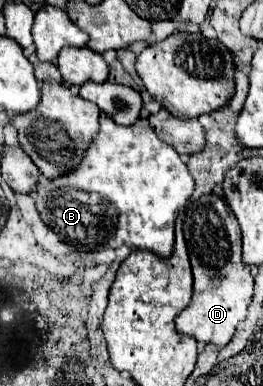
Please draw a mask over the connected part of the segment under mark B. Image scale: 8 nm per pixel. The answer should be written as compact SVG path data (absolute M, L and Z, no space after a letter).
M100 115L100 131L88 147L84 161L76 173L68 173L68 177L60 177L56 181L40 183L36 187L36 209L48 227L52 227L62 241L80 247L82 251L94 249L118 249L122 245L140 247L152 251L160 259L168 259L174 247L174 221L184 203L194 193L194 177L188 171L186 163L180 159L172 145L160 141L152 131L146 119L138 119L130 127L116 125L108 121L108 117Z

